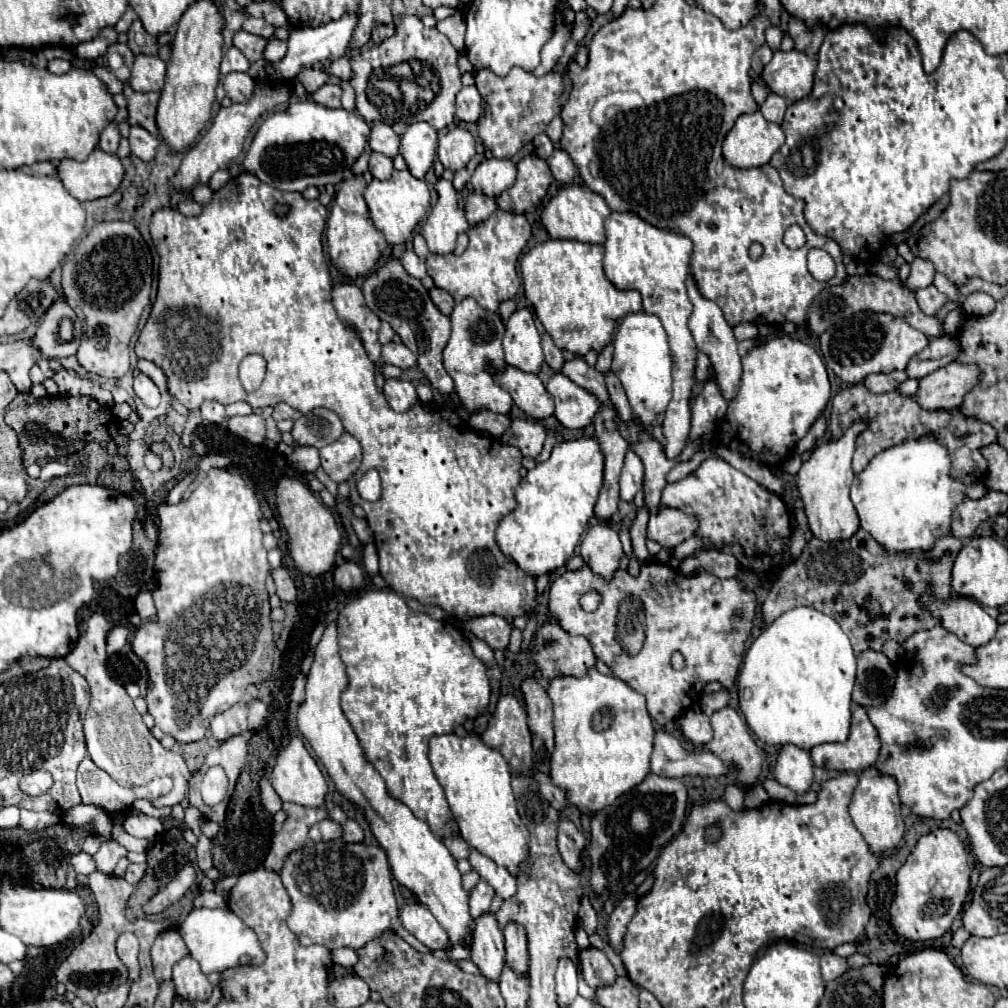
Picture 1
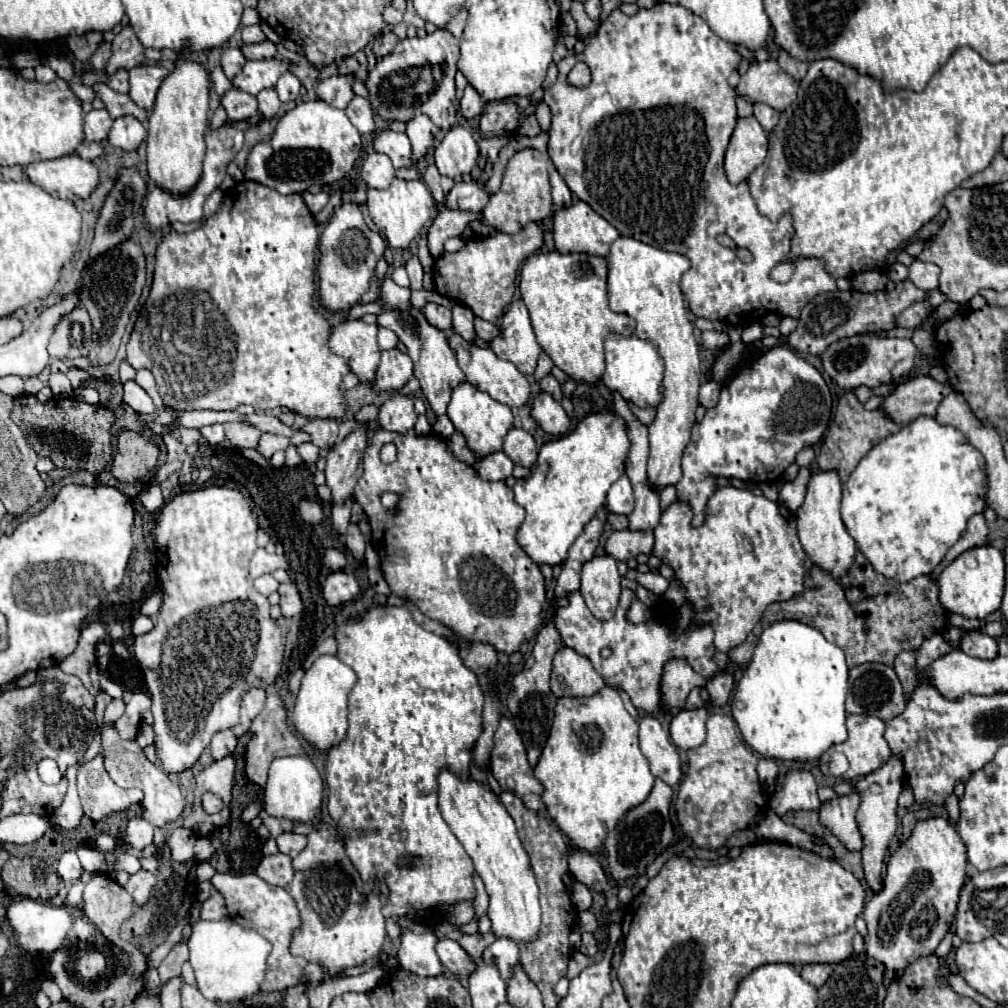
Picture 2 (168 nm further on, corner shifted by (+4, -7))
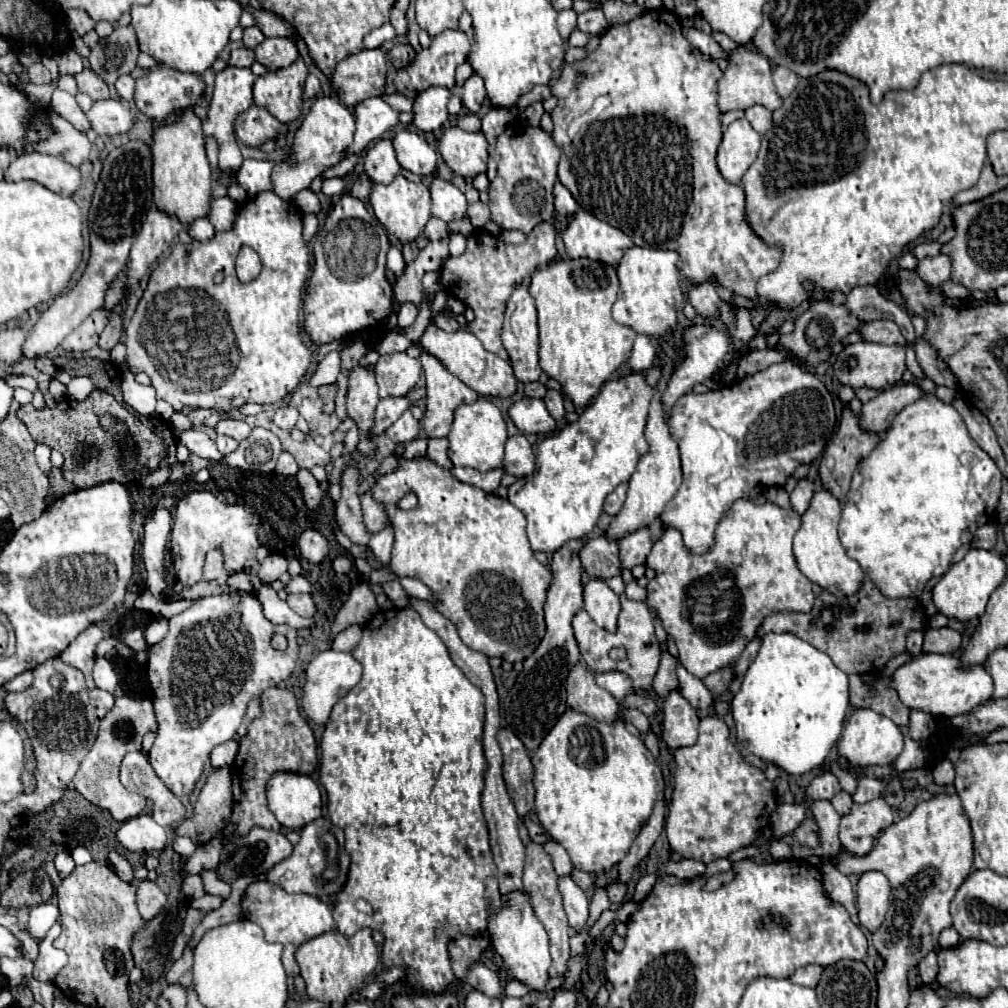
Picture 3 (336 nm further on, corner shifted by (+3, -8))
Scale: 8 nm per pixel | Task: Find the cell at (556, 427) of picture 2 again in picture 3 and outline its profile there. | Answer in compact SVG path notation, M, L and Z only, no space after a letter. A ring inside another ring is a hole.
M523 397L521 401L515 401L509 407L509 417L515 423L515 427L521 433L553 433L557 429L555 419L549 415L549 411L545 409L543 399L529 399Z

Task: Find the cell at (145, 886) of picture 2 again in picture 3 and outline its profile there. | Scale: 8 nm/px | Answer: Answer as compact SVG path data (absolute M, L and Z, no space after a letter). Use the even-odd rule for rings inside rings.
M147 879L143 881L133 881L133 885L137 885L137 905L139 905L139 913L145 921L151 921L159 909L165 905L167 895L159 889L157 883L151 883Z

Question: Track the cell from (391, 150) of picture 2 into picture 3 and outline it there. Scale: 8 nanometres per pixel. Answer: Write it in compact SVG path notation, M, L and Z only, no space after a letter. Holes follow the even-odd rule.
M403 129L393 137L399 165L417 175L433 175L437 167L437 153L429 147L425 137L417 131Z

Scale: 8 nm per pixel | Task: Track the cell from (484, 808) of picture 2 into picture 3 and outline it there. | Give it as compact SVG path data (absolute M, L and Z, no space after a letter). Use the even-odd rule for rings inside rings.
M513 891L503 897L501 911L491 917L489 921L489 933L493 939L493 947L497 955L503 959L503 965L509 971L509 977L517 979L531 991L543 991L549 983L549 939L545 927L537 921L535 911L529 903L529 897L523 891Z

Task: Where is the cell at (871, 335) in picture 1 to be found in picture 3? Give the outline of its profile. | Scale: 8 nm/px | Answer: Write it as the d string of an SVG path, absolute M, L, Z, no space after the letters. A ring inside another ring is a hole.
M857 341L853 345L847 345L835 357L835 363L833 363L833 375L837 377L837 381L853 389L859 389L859 387L889 389L901 383L903 373L905 373L905 347L899 347L899 345L879 345L869 341Z

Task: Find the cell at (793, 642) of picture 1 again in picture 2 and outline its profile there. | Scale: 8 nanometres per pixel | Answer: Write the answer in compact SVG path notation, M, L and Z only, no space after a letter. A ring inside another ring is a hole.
M778 620L762 632L756 650L752 654L752 660L746 666L742 678L738 680L732 698L732 714L746 744L760 756L798 762L818 760L824 750L848 738L844 712L846 692L848 692L848 666L844 652L836 644L826 642L820 630L804 622Z

